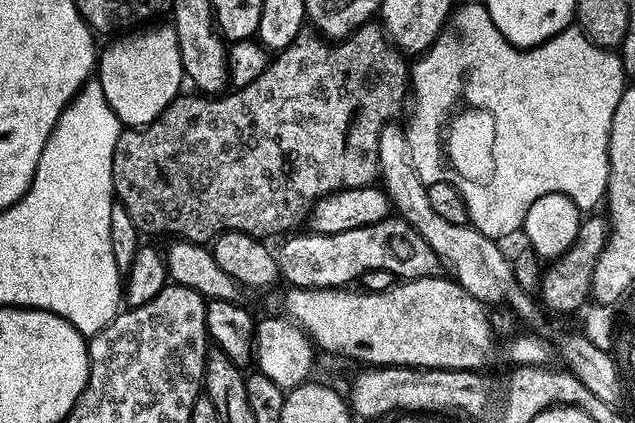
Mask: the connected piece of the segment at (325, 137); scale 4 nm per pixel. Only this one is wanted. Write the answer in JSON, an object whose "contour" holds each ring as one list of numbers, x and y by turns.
{"contour":[[372,22,364,24,362,28,357,32,352,32,350,36,346,37,342,41,343,44,340,48,330,48,326,39,320,38,318,35,309,36,309,34,302,34,288,46,285,51,278,53,268,63,265,74,261,74,261,78,257,78,257,82,253,82,248,88,236,91,236,96,231,96,228,100,219,100,223,98,204,98,202,95,194,94,195,96,187,96,188,94,180,94,175,101,169,105,165,110,165,114,155,124,151,124,147,128,141,128,138,130,124,131,123,137,117,142,117,150,115,151,115,165,113,166,113,174,115,175,115,190,114,195,117,197,118,203,127,208,128,214,132,216,133,222,139,228,139,231,148,236,159,236,164,232,167,236,175,236,171,238,178,238,179,240,188,240,190,244,201,244,204,246,210,245,212,242,219,239,225,232,244,232,246,236,253,236,256,238,267,238,263,236,279,236,290,233,291,227,295,224,295,219,302,214,303,211,310,209,312,206,319,203,320,200,325,200,329,196,334,196,336,192,358,192,360,190,366,190,376,183,380,179,379,175,379,135,382,134,383,129,388,127,392,123,391,120,399,111,403,108,403,103,408,103,409,100,409,67,402,60,404,57,401,55,400,49,393,46,392,41,389,39,386,32,378,23]]}

